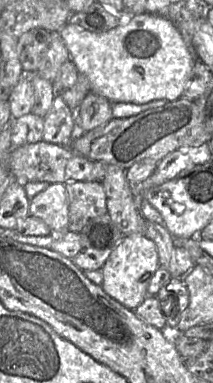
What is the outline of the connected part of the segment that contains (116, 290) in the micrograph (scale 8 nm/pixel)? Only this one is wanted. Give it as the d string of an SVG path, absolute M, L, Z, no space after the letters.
M141 234L123 236L101 268L102 289L130 310L135 310L148 296L147 289L155 271L160 267L155 244Z

